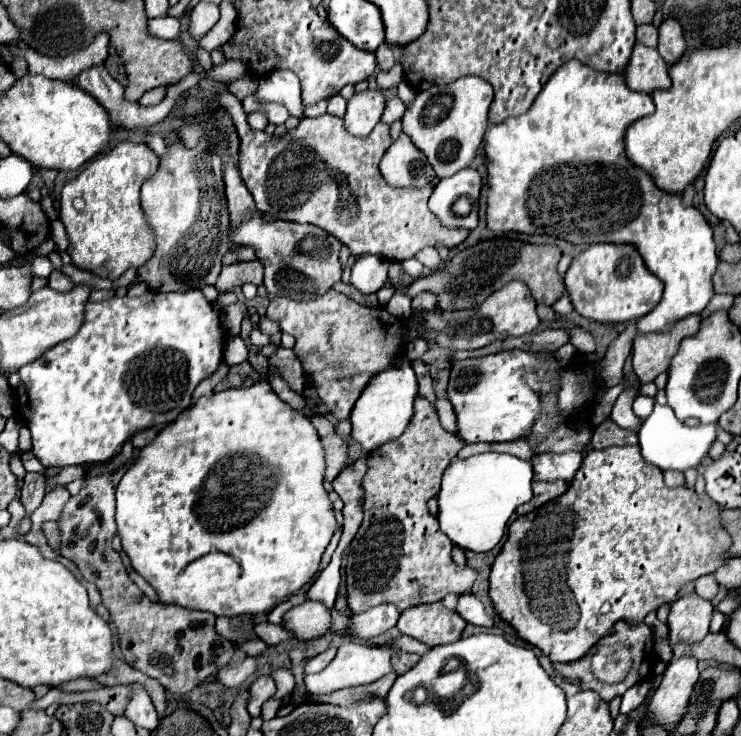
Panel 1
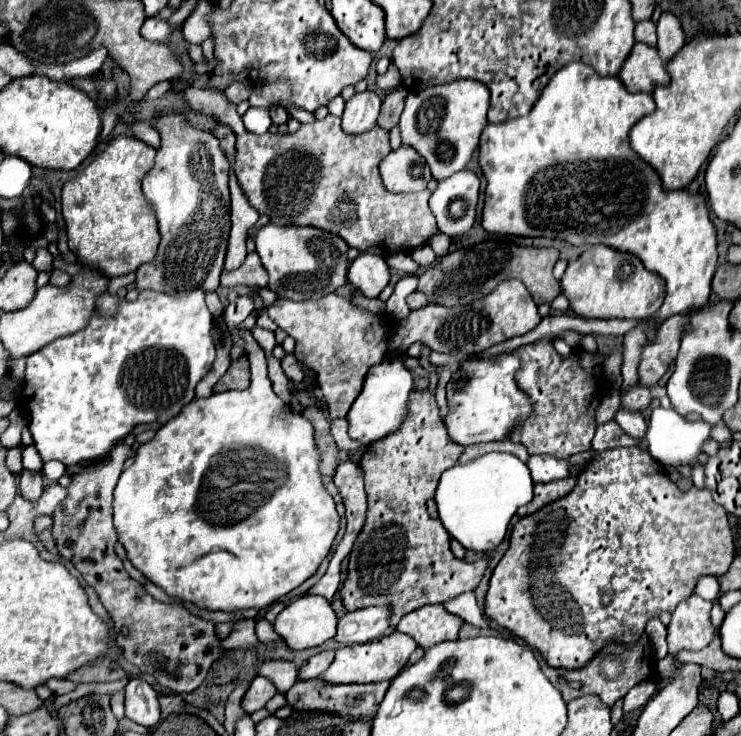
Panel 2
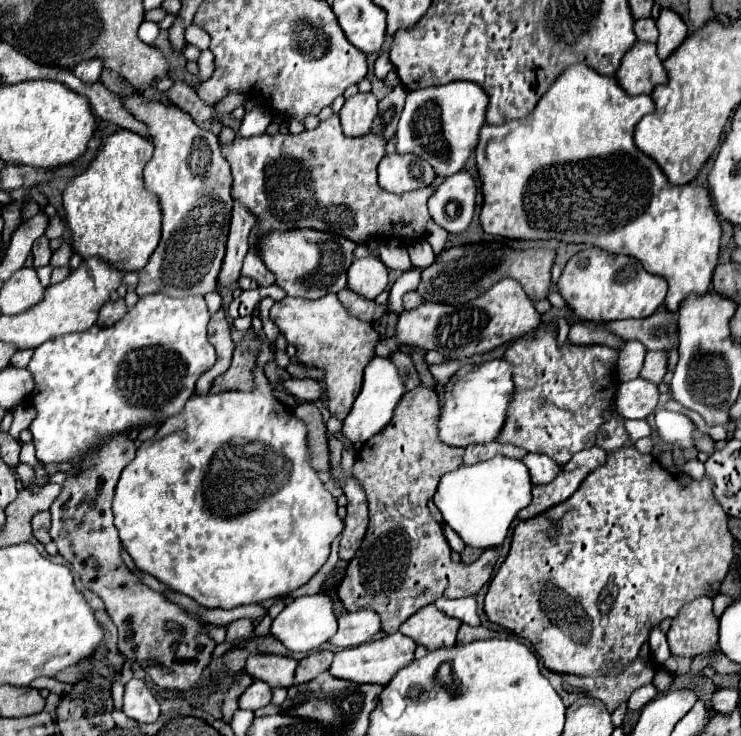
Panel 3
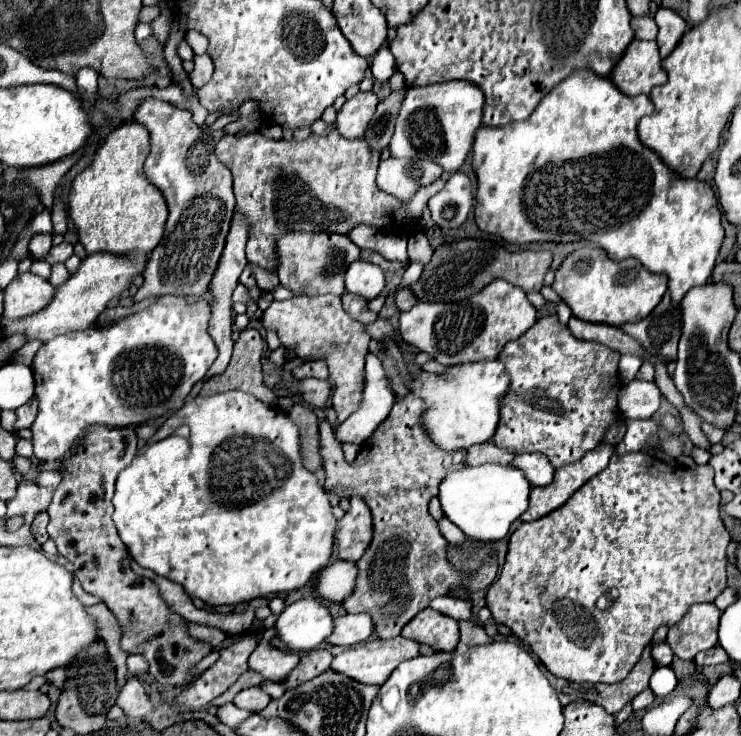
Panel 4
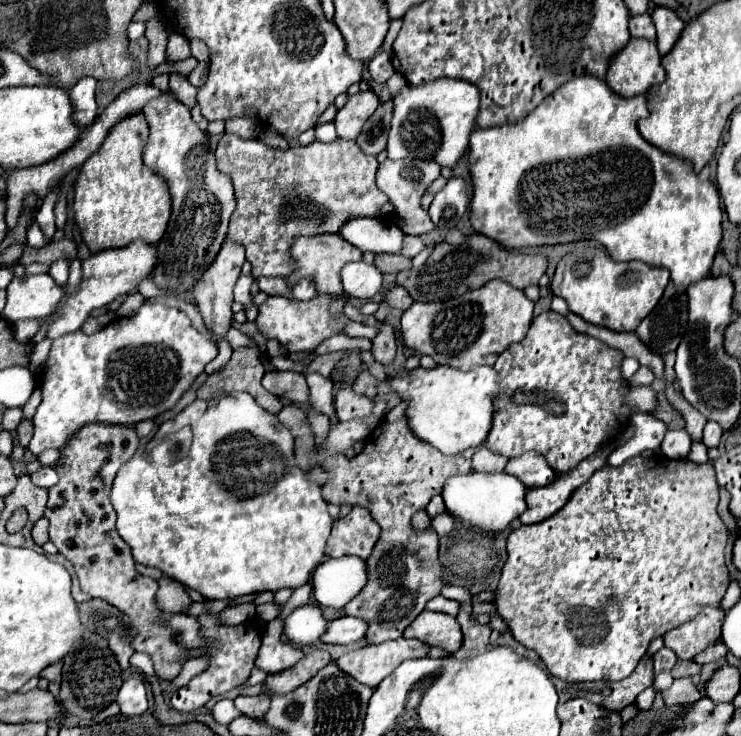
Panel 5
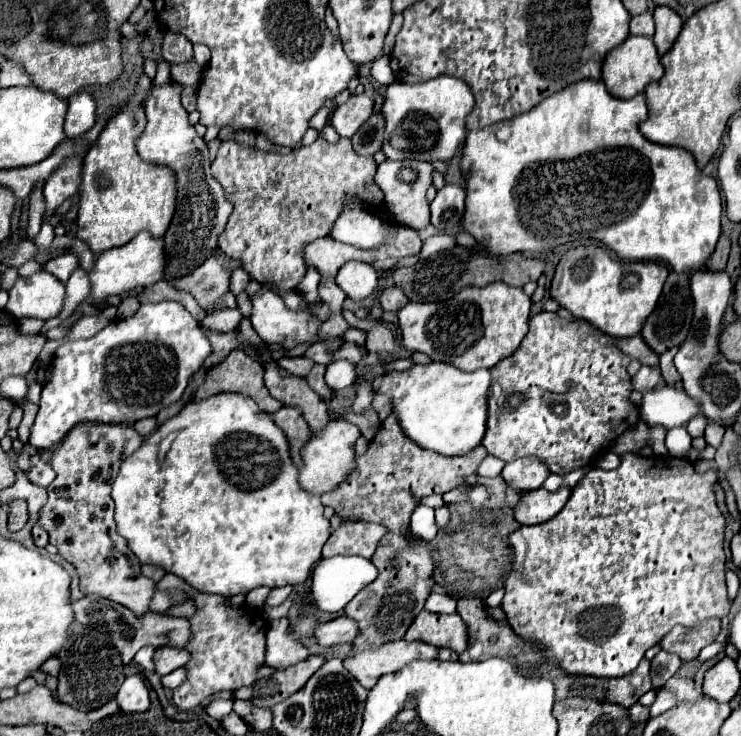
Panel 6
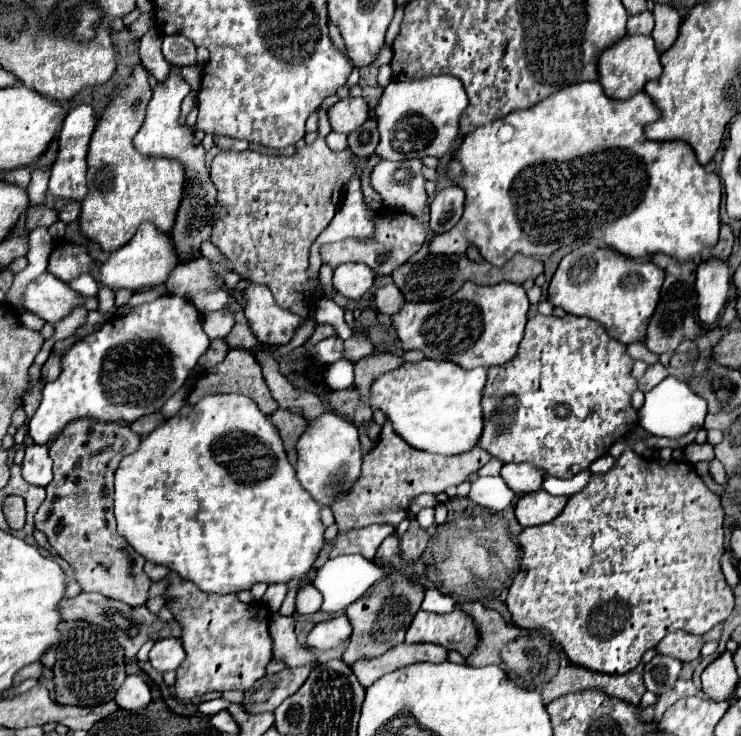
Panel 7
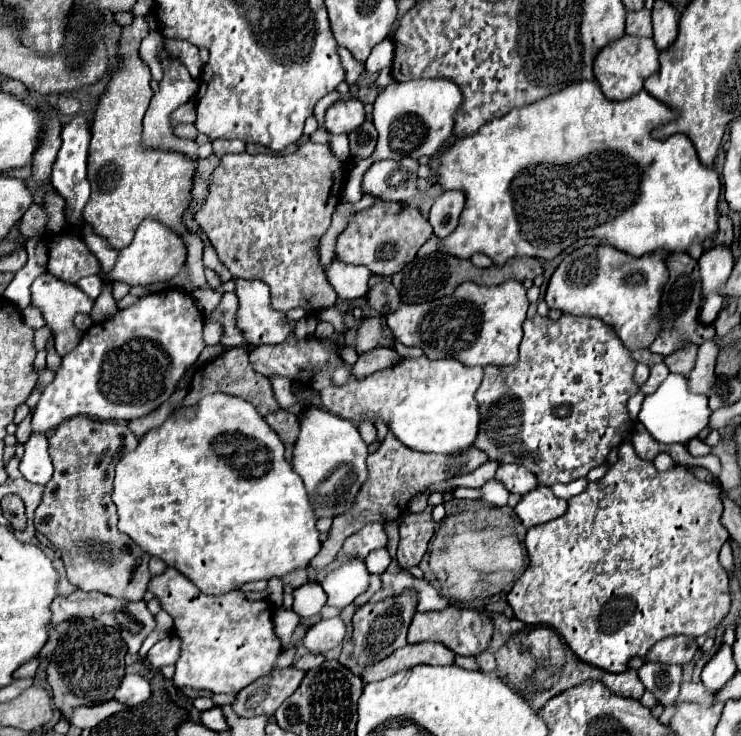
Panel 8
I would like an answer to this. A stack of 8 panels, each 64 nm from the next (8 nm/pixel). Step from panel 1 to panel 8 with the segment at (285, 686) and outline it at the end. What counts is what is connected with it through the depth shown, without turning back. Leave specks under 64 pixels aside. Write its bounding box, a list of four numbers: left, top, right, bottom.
[274,608,324,670]

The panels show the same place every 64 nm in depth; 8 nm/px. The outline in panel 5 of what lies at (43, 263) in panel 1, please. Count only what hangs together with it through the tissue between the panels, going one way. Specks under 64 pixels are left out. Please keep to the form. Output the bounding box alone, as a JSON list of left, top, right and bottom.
[26,222,50,248]

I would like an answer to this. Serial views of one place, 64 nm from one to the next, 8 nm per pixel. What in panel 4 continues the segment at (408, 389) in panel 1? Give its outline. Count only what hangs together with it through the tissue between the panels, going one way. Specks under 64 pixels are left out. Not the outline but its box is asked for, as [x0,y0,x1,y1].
[334,354,396,444]

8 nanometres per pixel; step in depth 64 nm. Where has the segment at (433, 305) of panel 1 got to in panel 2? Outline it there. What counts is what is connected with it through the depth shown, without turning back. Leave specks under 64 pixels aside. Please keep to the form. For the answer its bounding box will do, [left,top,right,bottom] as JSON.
[408,292,430,310]

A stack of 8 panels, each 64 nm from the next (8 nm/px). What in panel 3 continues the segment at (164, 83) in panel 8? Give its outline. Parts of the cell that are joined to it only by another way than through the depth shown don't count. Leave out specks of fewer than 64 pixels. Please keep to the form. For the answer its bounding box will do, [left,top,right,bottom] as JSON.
[120,90,232,298]

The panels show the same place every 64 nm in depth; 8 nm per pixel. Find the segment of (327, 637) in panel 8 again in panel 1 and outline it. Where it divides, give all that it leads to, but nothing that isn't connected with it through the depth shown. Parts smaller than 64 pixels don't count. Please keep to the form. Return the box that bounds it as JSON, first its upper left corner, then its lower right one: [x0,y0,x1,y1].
[348,604,398,638]

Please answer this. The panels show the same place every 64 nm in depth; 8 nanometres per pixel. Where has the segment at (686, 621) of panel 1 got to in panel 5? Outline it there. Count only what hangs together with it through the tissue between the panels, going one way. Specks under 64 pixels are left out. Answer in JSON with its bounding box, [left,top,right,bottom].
[664,606,722,660]

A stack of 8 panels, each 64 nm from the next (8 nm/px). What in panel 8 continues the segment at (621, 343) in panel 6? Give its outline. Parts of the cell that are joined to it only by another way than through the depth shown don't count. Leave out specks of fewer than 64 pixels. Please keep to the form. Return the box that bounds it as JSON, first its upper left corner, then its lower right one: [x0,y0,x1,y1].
[632,348,664,364]

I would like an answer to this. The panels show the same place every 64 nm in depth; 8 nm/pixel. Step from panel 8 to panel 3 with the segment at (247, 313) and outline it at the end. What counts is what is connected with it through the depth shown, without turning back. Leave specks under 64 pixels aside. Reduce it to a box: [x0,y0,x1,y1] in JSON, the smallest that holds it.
[270,294,380,420]

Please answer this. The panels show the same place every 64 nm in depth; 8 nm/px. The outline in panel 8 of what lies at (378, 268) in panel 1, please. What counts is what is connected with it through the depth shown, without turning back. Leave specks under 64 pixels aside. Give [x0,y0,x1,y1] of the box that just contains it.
[326,260,372,300]

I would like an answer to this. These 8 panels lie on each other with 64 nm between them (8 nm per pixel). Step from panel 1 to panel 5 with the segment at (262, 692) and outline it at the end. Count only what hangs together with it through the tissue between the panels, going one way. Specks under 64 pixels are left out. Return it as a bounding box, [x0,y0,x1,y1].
[234,696,270,718]

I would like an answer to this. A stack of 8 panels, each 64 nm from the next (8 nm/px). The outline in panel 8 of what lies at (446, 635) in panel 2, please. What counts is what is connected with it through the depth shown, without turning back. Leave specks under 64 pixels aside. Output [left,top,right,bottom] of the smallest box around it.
[408,606,492,656]

